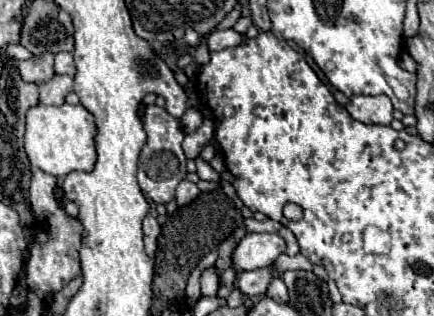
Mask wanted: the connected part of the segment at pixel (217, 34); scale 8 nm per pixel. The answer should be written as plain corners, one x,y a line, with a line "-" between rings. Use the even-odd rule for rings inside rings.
233,28
231,30
215,30
209,36
201,38
201,42
207,44
209,52
217,52
217,50
225,50
225,48
233,48
239,46
243,42
241,34
237,34

